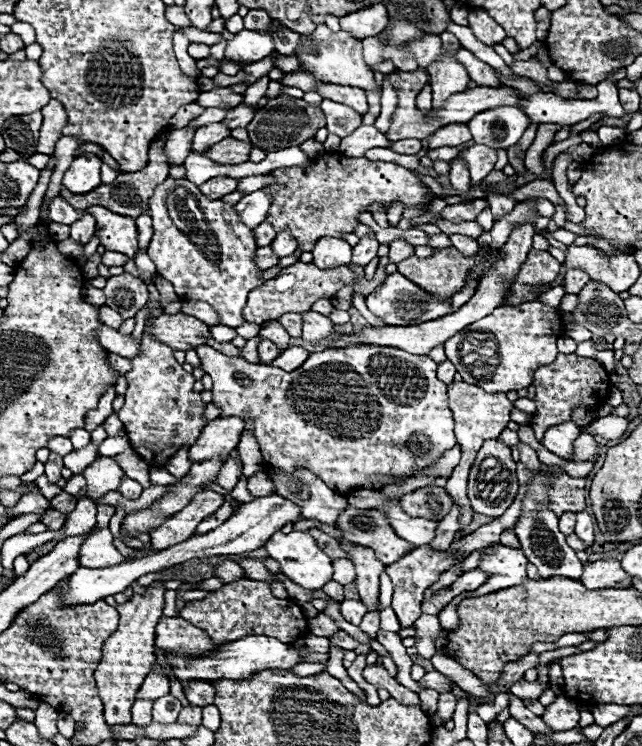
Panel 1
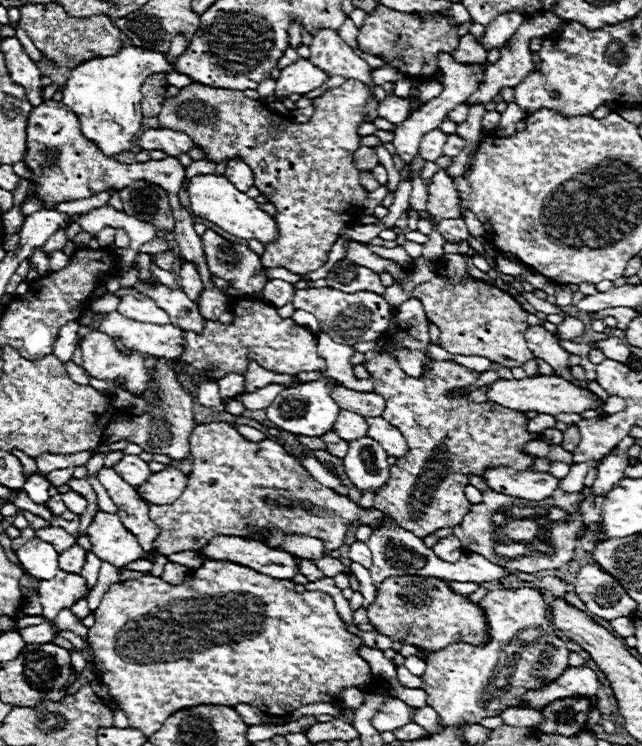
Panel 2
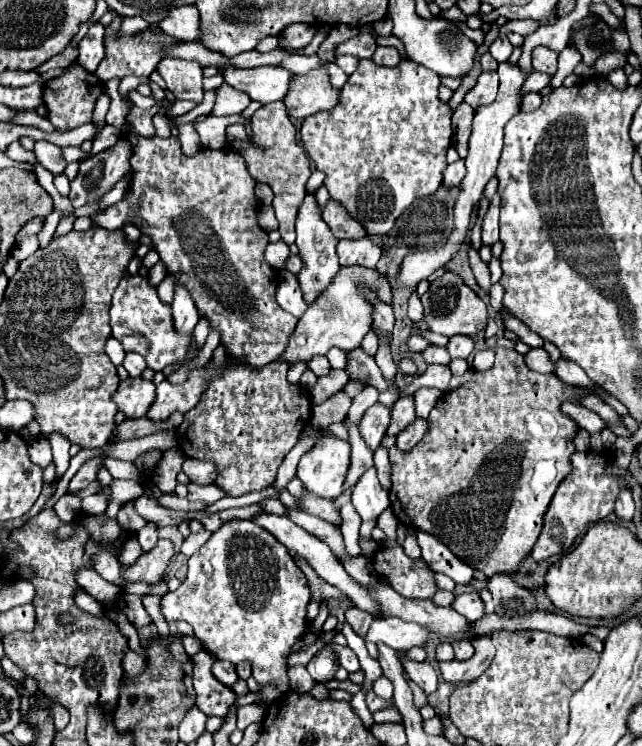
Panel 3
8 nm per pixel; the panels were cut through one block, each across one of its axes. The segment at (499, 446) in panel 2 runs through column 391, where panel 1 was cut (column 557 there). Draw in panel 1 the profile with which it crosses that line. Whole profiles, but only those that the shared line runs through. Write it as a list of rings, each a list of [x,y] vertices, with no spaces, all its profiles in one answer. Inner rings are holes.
[[[558,354],[552,364],[540,366],[534,374],[534,386],[536,386],[536,414],[532,416],[530,426],[536,432],[536,438],[542,440],[544,430],[548,426],[566,422],[570,418],[570,412],[578,406],[582,408],[598,408],[606,402],[610,394],[610,378],[608,372],[598,364],[594,358],[582,358],[576,354]],[[562,468],[554,470],[556,478],[550,488],[548,500],[550,500],[550,510],[556,514],[564,512],[576,512],[584,510],[586,498],[584,498],[584,478],[570,478]]]

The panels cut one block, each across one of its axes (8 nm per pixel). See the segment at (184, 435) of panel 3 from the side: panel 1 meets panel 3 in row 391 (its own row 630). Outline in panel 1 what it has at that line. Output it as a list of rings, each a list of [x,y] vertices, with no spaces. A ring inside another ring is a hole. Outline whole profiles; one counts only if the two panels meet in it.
[[[240,578],[238,582],[224,584],[222,590],[212,592],[204,600],[188,602],[182,608],[180,618],[206,630],[214,642],[230,642],[244,636],[264,634],[264,636],[274,636],[280,642],[290,644],[294,636],[304,636],[308,628],[306,616],[298,604],[294,604],[288,598],[286,600],[274,598],[266,582],[258,582],[250,578]]]

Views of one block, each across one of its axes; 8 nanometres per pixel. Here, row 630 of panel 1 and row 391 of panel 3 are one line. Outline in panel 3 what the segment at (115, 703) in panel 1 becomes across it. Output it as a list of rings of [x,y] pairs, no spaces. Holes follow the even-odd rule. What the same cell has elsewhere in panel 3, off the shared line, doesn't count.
[[[126,378],[120,380],[118,390],[112,394],[112,400],[116,402],[118,410],[124,412],[128,418],[144,416],[150,408],[150,404],[156,398],[156,386],[154,382],[142,380],[142,378]]]

